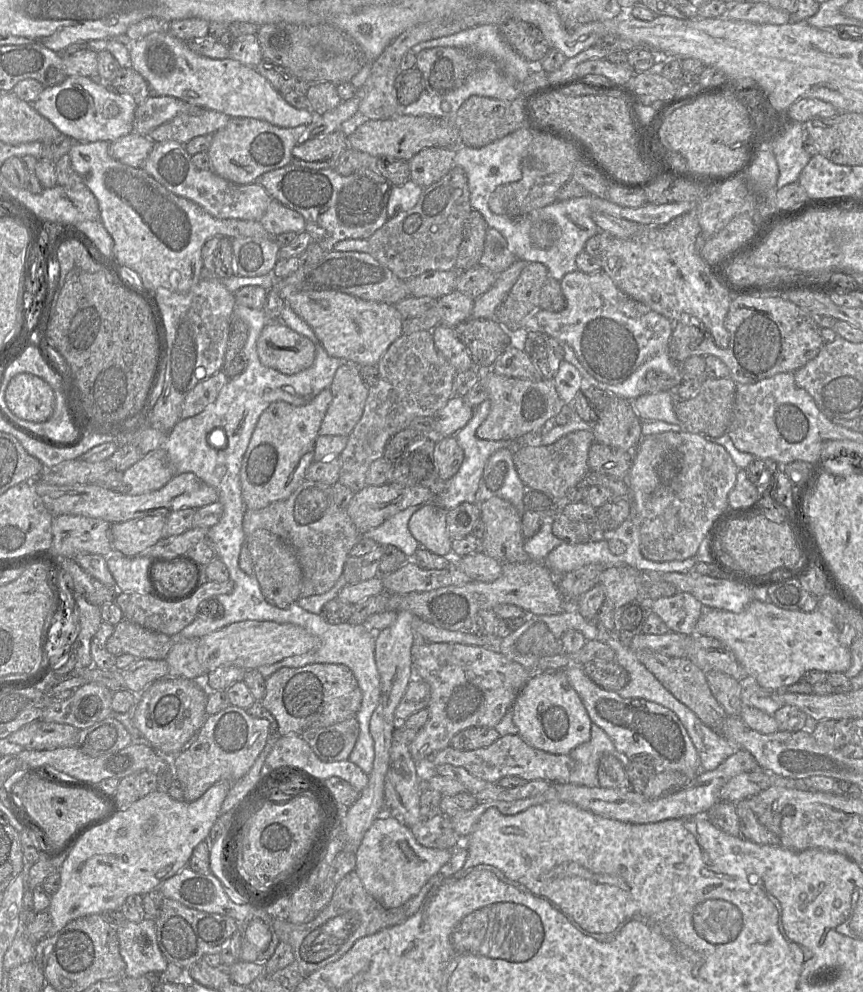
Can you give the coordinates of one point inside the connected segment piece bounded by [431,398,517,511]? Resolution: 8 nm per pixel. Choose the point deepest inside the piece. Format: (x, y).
(462, 487)

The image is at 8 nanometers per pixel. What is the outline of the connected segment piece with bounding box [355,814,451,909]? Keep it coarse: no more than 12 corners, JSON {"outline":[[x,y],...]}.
{"outline":[[381,815],[355,852],[385,908],[416,896],[451,858]]}

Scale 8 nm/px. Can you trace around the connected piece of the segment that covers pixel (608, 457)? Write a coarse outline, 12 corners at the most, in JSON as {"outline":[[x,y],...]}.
{"outline":[[594,441],[590,471],[624,479],[633,452]]}

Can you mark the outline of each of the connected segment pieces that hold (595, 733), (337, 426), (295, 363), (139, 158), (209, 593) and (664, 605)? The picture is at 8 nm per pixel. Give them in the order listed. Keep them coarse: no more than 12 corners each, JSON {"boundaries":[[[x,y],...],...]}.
{"boundaries":[[[592,722],[590,739],[570,752],[567,783],[599,787],[604,754],[618,756],[606,732]],[[342,364],[319,434],[349,436],[369,392],[359,366]],[[281,320],[256,347],[264,366],[287,375],[309,368],[315,344]],[[131,132],[109,145],[121,163],[141,168],[153,149],[147,136]],[[207,581],[177,603],[117,592],[126,620],[173,637],[194,621],[202,601],[234,584]],[[689,592],[654,600],[671,632],[693,635],[703,605]]]}

